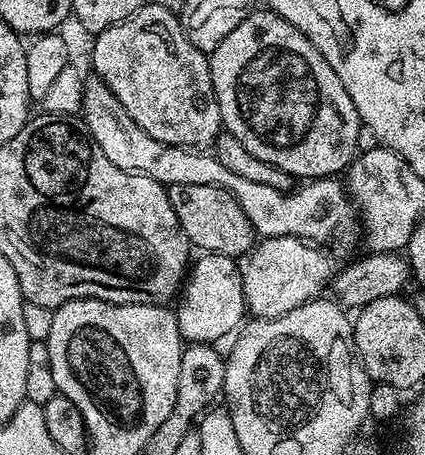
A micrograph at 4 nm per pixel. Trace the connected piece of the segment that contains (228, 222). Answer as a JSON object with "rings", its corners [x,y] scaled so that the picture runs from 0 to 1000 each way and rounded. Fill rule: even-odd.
{"rings":[[[414,404],[398,411],[405,457],[424,501],[438,514],[449,543],[487,558],[525,558],[560,571],[586,560],[602,532],[602,516],[574,457],[527,413],[489,404]],[[569,558],[569,560],[567,560]]]}

